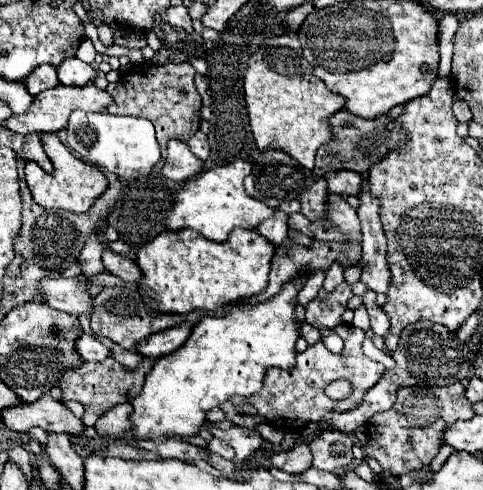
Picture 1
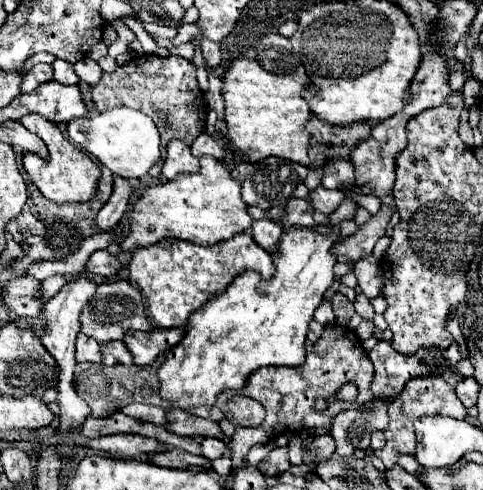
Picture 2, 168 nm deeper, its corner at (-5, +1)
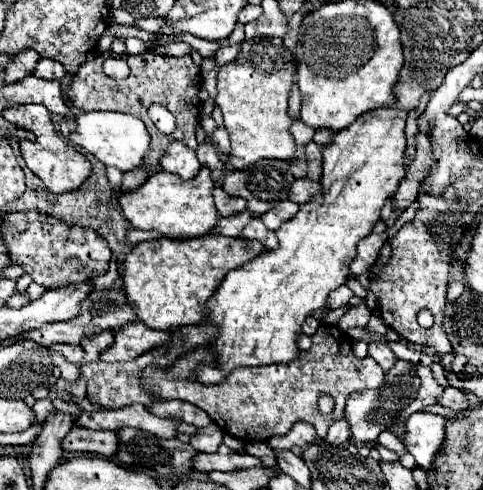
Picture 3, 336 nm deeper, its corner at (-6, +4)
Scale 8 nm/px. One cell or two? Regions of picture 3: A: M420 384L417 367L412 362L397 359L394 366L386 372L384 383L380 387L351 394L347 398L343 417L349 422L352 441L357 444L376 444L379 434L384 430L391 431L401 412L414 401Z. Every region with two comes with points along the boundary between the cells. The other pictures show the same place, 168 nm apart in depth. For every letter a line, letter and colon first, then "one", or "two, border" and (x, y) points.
A: one

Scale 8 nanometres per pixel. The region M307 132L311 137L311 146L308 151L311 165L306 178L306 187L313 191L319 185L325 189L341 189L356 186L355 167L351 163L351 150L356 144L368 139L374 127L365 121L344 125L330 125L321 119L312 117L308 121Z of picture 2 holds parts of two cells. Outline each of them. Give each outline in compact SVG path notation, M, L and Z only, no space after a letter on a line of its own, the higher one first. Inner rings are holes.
M312 117L307 132L311 137L308 151L311 165L306 178L306 187L313 191L321 185L322 171L329 160L341 159L351 162L351 150L356 144L368 139L374 127L365 121L344 125L330 125Z
M329 160L322 171L321 185L334 190L356 186L355 167L347 160Z

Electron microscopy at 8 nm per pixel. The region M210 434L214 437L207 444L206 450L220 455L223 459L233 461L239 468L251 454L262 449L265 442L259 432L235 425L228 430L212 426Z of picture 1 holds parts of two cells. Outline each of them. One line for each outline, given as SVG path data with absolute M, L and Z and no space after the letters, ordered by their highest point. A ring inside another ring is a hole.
M212 426L210 434L219 440L227 442L235 451L233 463L237 467L241 467L243 462L247 460L251 454L262 449L264 438L259 432L241 428L239 426L232 426L228 430L222 430Z
M213 437L210 440L210 443L207 444L208 452L220 455L223 459L228 461L233 461L235 457L235 451L232 447L229 446L227 442L223 440L219 440L219 438Z

